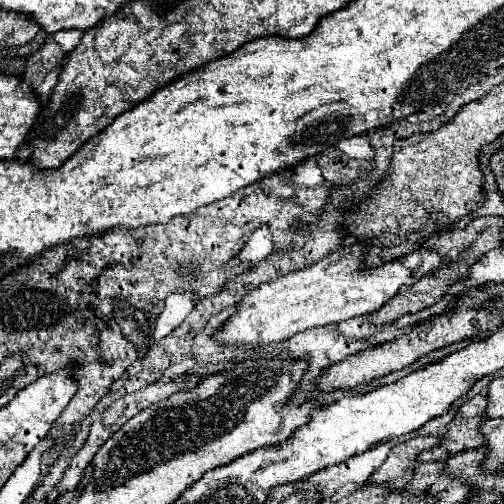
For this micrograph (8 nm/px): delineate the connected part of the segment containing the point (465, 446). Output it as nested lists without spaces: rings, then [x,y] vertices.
[[[478,394],[472,400],[464,402],[456,416],[446,426],[446,432],[442,434],[442,442],[430,450],[424,450],[416,456],[416,462],[438,462],[448,458],[450,454],[458,454],[464,450],[480,448],[484,444],[480,436],[480,422],[484,420],[484,408],[486,408],[486,396]]]

